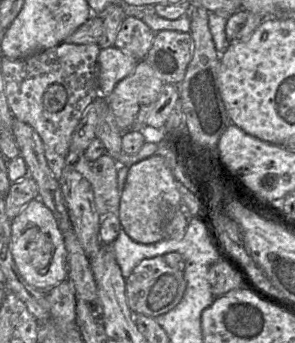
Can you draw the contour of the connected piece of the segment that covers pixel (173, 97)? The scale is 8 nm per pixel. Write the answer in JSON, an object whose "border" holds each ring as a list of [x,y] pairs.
{"border":[[[164,83],[158,98],[139,110],[132,129],[144,126],[164,128],[178,99],[178,85]]]}

